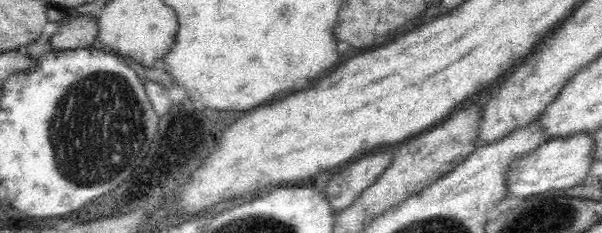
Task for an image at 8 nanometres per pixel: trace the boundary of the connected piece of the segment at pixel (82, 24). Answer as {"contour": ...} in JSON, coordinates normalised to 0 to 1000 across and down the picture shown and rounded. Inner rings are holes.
{"contour":[[[156,73],[118,82],[98,124],[81,137],[88,215],[141,210],[161,193],[163,90]]]}

